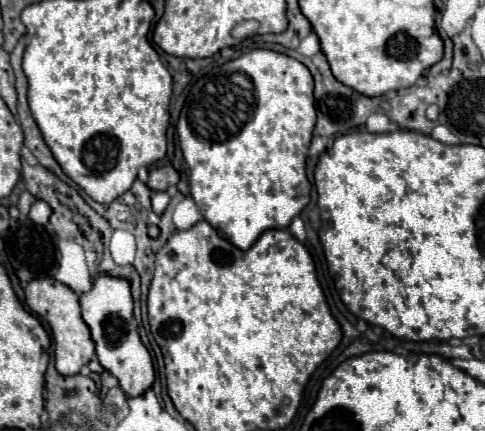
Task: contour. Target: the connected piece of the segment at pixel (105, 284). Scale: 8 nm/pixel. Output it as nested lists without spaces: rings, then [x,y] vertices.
[[[98,276],[92,284],[92,290],[80,296],[82,318],[90,328],[92,340],[96,344],[96,356],[100,364],[118,378],[120,388],[128,396],[142,396],[154,382],[154,368],[148,350],[144,348],[134,318],[132,318],[132,296],[130,284],[122,278]]]

